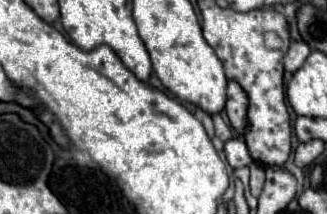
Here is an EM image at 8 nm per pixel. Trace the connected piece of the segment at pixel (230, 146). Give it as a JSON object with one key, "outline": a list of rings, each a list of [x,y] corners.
{"outline":[[[232,137],[224,143],[224,153],[226,153],[226,159],[228,163],[234,167],[234,169],[240,169],[240,167],[246,167],[252,163],[252,157],[250,157],[250,151],[246,147],[246,143],[240,139],[240,137]]]}

